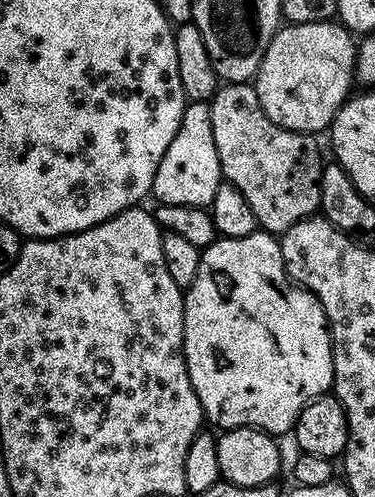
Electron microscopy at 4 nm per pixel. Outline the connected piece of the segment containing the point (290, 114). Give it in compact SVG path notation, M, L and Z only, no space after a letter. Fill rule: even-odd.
M325 20L279 27L252 83L264 114L272 122L288 130L319 134L329 129L334 115L351 95L350 83L355 80L355 37L341 23Z

